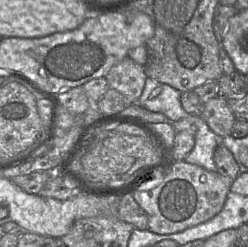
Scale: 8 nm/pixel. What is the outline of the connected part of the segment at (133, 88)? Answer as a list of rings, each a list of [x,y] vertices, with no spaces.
[[[129,56],[115,64],[105,75],[109,88],[113,88],[137,103],[148,78],[144,66],[136,63]]]

